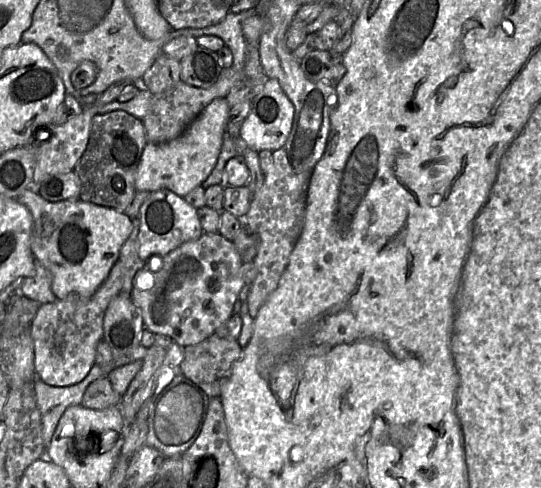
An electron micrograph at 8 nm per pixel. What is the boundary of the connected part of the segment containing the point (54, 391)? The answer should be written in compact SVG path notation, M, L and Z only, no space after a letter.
M95 363L81 382L66 387L50 386L35 377L36 402L41 412L43 440L46 445L46 451L67 408L73 405L80 405L89 384L102 375L104 374L101 368Z

